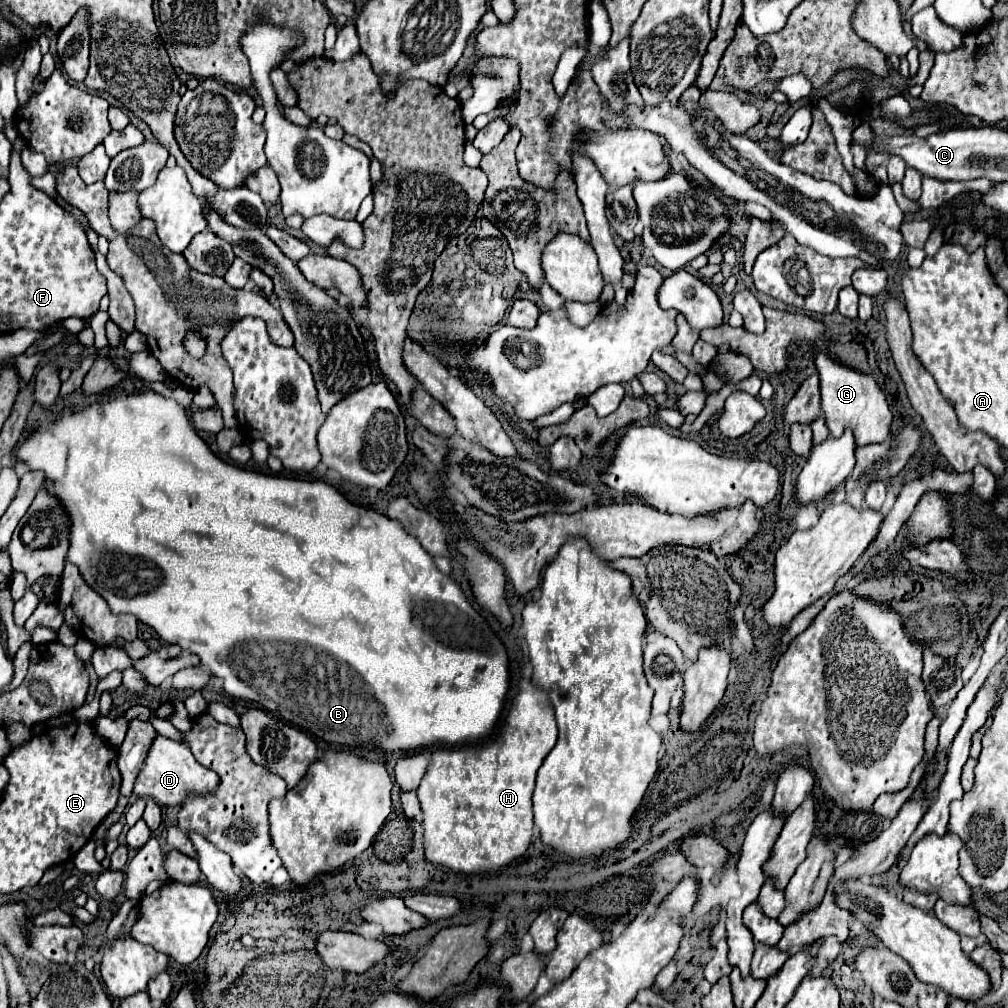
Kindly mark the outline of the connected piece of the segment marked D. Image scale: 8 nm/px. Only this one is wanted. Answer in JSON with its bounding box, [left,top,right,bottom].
[133,737,221,807]

